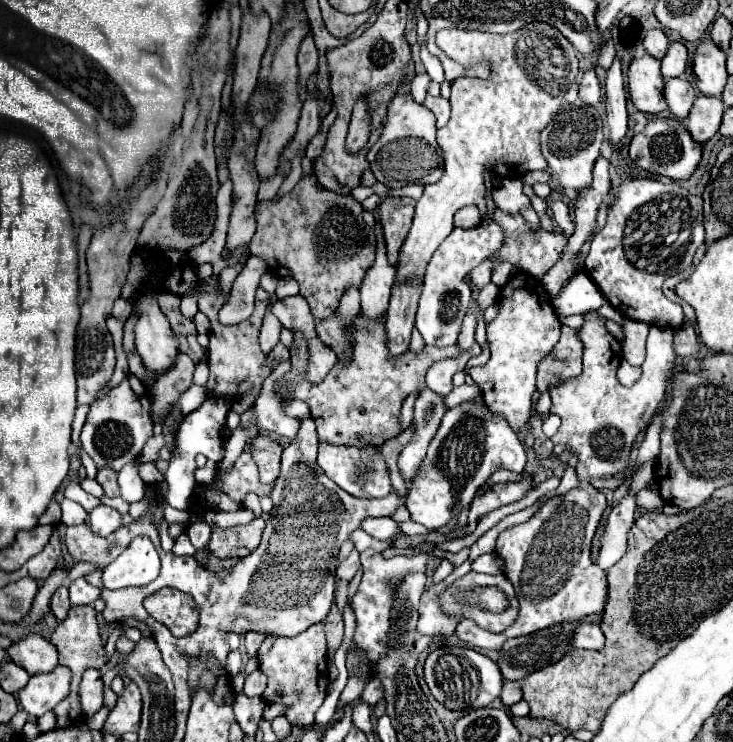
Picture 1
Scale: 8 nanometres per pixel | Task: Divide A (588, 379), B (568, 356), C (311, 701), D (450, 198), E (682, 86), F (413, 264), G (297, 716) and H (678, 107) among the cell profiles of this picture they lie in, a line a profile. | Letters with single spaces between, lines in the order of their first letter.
A
B
C G
D F
E H

